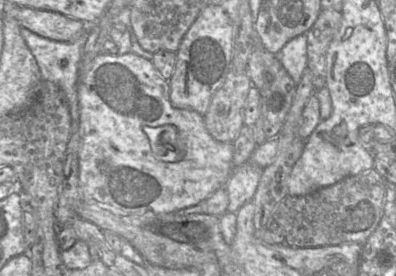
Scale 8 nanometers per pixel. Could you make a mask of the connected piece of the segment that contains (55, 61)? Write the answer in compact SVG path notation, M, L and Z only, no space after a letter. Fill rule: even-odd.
M22 27L20 33L37 62L43 81L55 83L64 92L70 111L71 133L73 122L77 122L79 120L77 82L80 71L81 51L85 41L87 40L87 31L70 42L50 40Z

